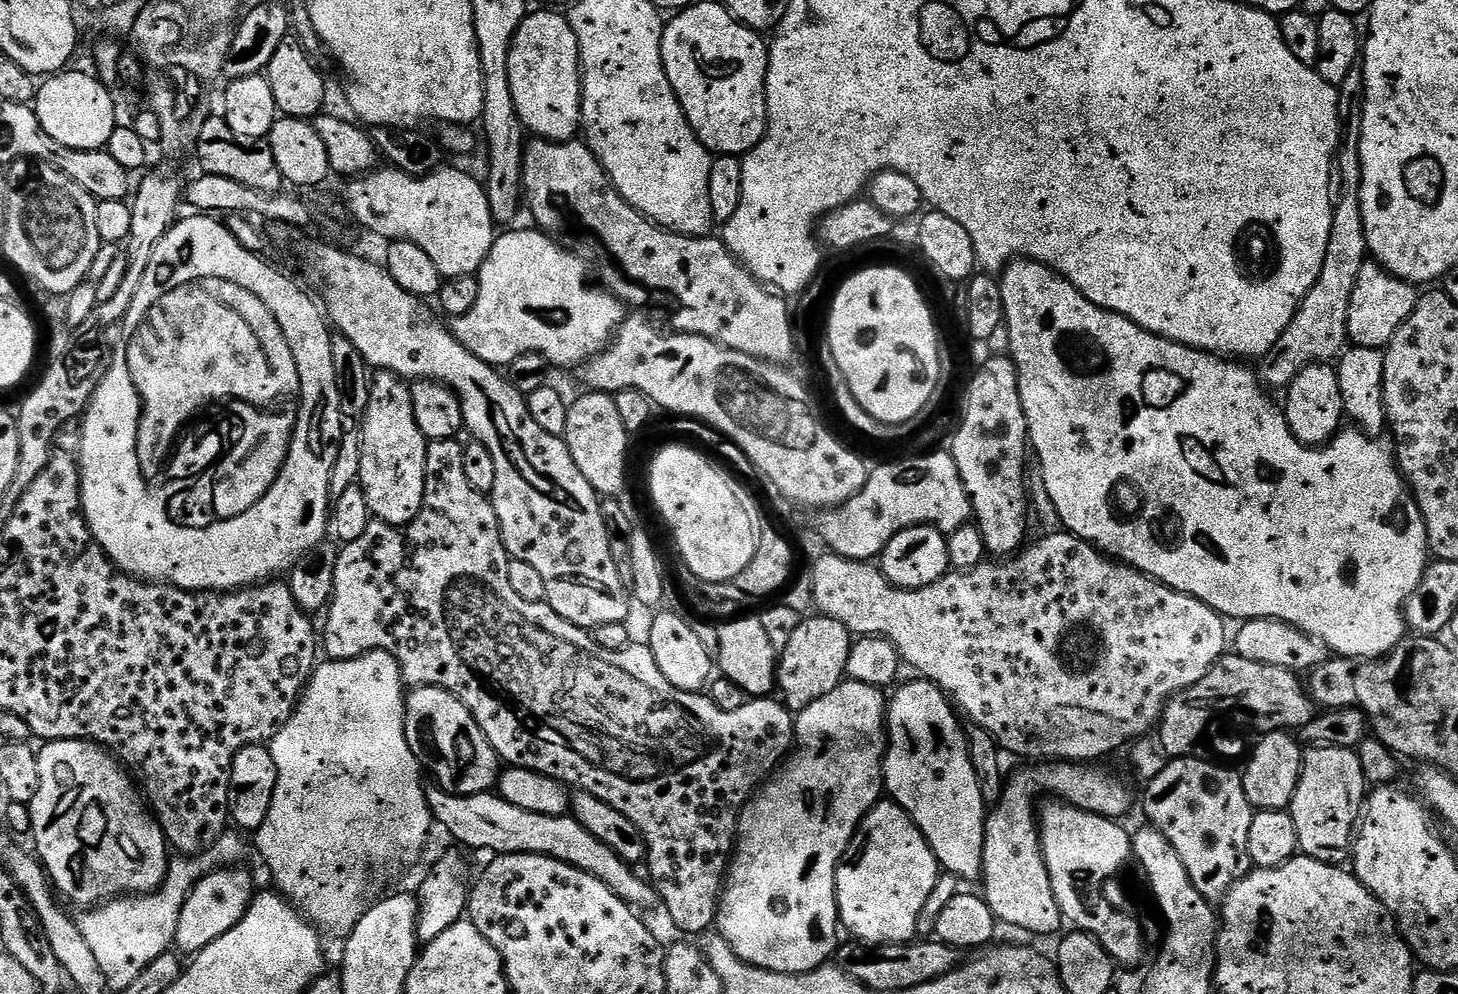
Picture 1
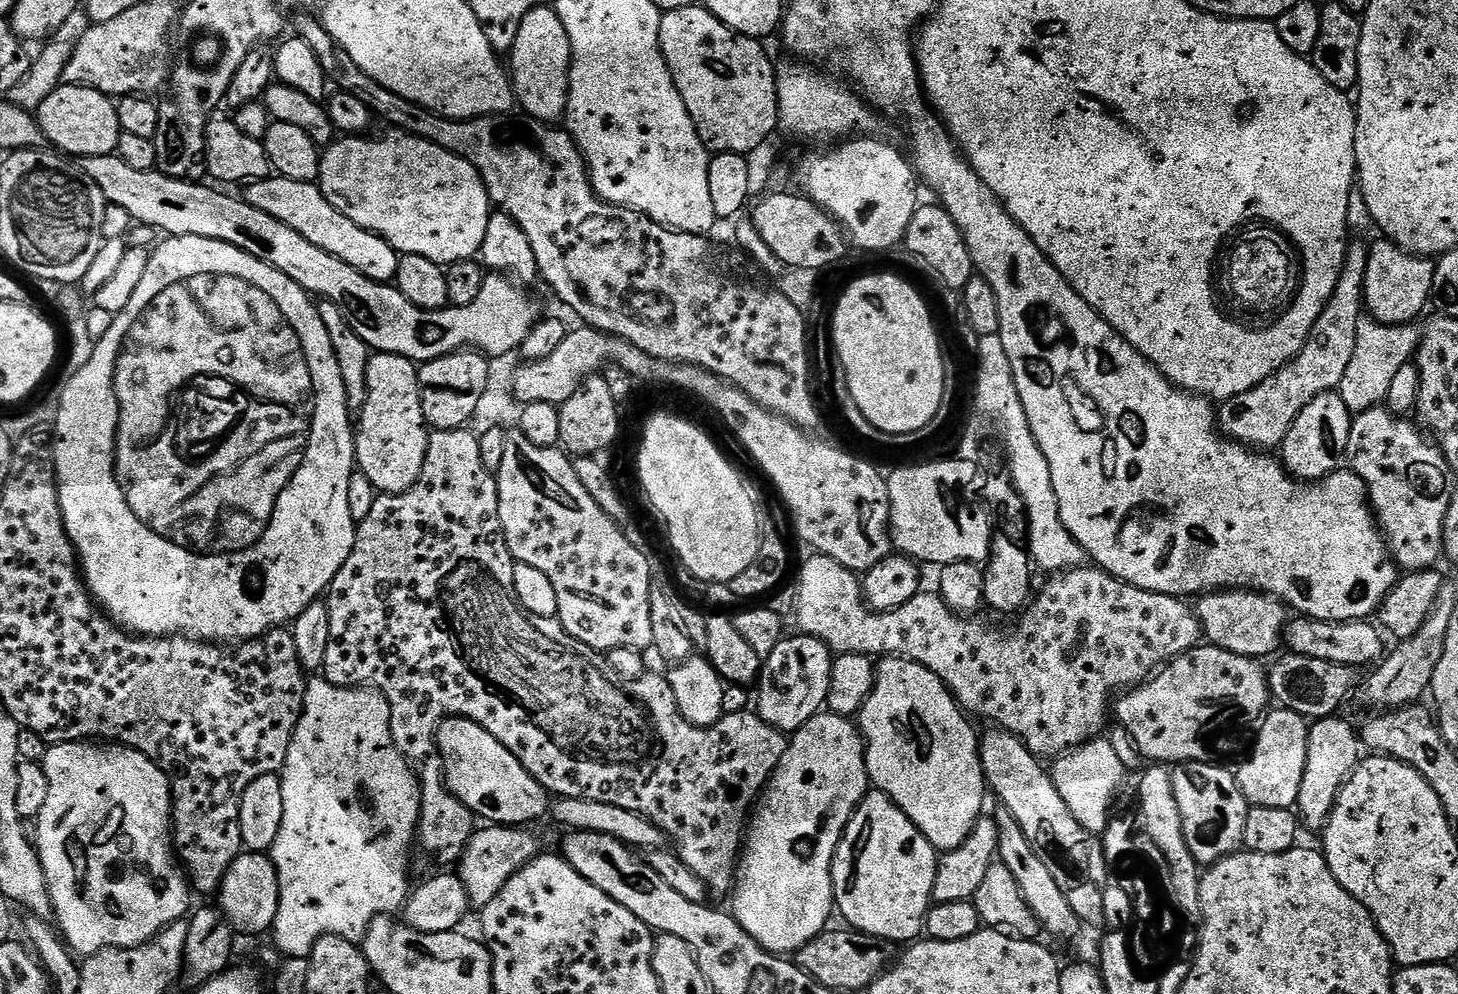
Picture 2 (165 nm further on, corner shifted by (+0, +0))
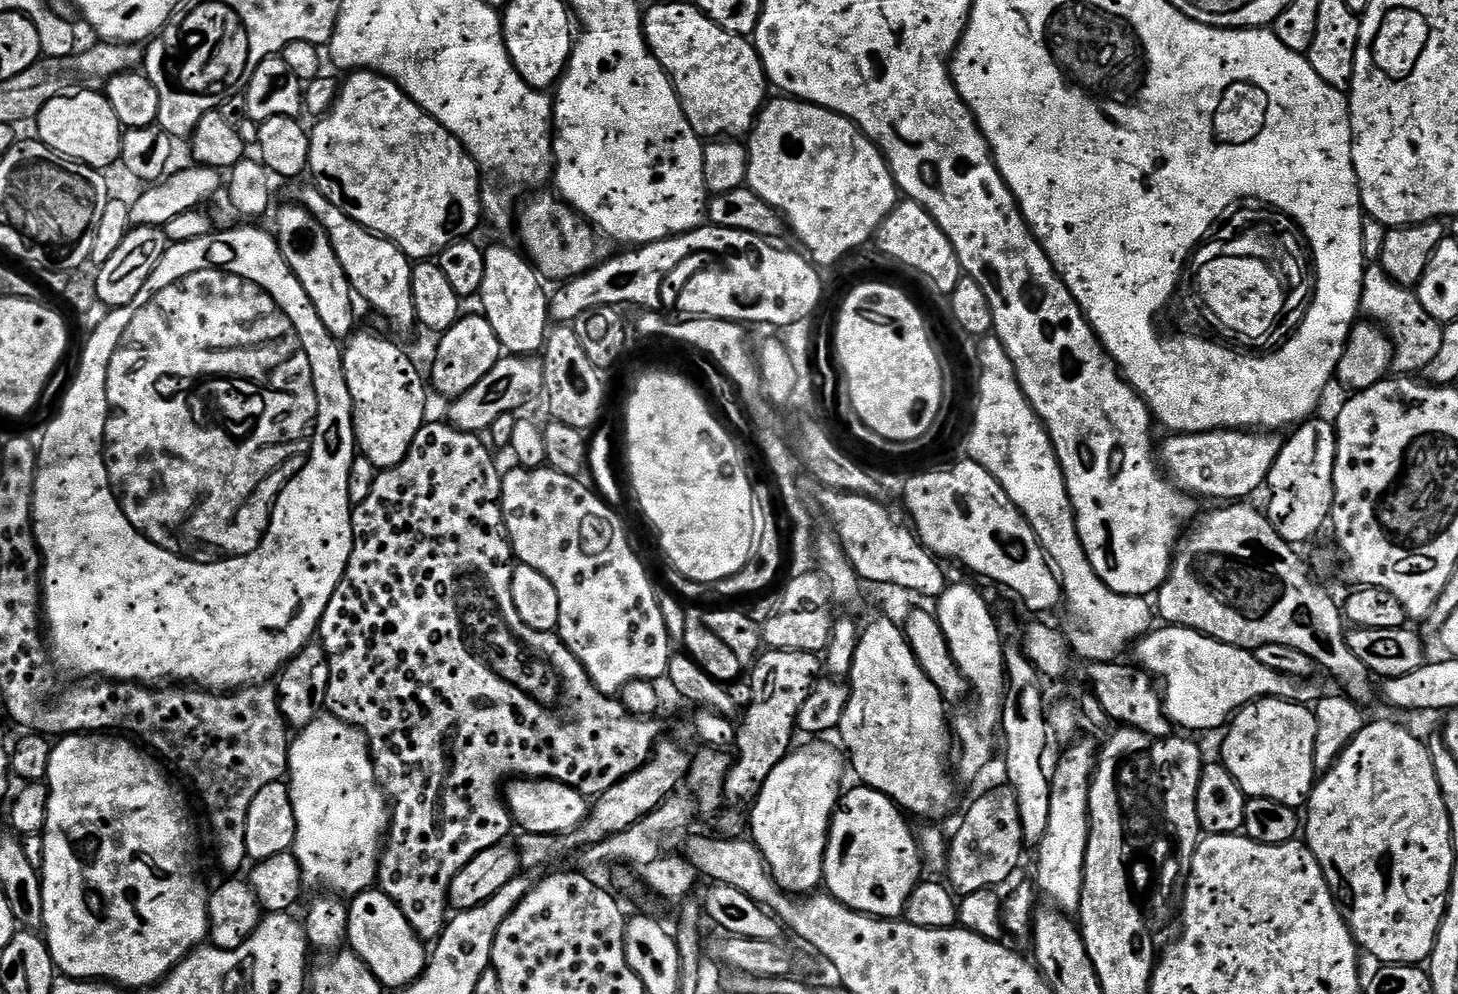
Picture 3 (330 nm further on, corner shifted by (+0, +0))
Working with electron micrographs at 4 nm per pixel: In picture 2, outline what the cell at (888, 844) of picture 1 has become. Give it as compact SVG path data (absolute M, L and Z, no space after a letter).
M875 790L869 791L856 808L856 813L850 818L850 822L846 826L844 836L840 839L840 845L836 848L836 857L832 859L832 894L834 897L835 907L849 920L851 927L857 933L863 934L865 937L873 938L877 936L880 940L908 940L904 942L912 942L924 932L924 917L927 916L929 908L932 907L934 901L932 891L934 890L934 878L936 877L936 866L938 863L938 853L935 846L921 834L918 826L914 826L914 822L910 822L910 818L906 818L906 814L898 807L894 801L884 792Z

